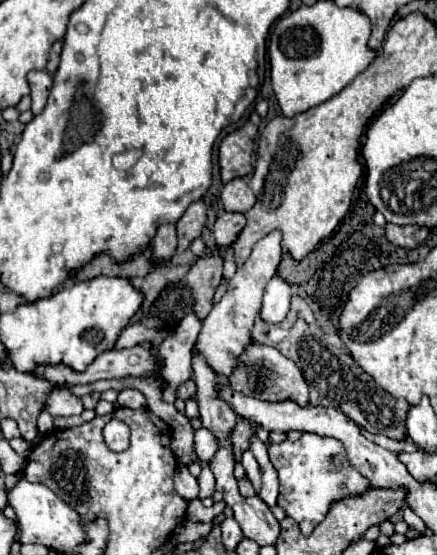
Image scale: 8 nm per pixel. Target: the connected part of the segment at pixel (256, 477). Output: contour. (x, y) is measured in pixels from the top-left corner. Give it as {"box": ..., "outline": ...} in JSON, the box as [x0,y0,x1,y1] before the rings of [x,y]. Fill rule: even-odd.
{"box":[242,451,262,491],"outline":[[[246,451],[242,455],[242,465],[246,469],[246,477],[252,481],[254,489],[258,491],[260,485],[262,485],[262,469],[260,469],[260,465],[258,465],[258,461],[256,461],[256,457],[254,457],[252,451]]]}

